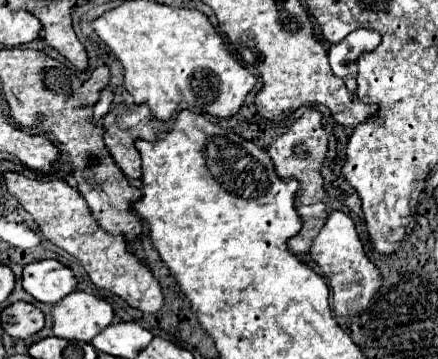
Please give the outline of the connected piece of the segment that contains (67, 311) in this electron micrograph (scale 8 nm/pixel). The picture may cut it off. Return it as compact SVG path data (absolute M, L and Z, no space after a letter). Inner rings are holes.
M74 290L52 308L52 320L54 336L90 342L96 334L112 324L114 312L106 300Z

